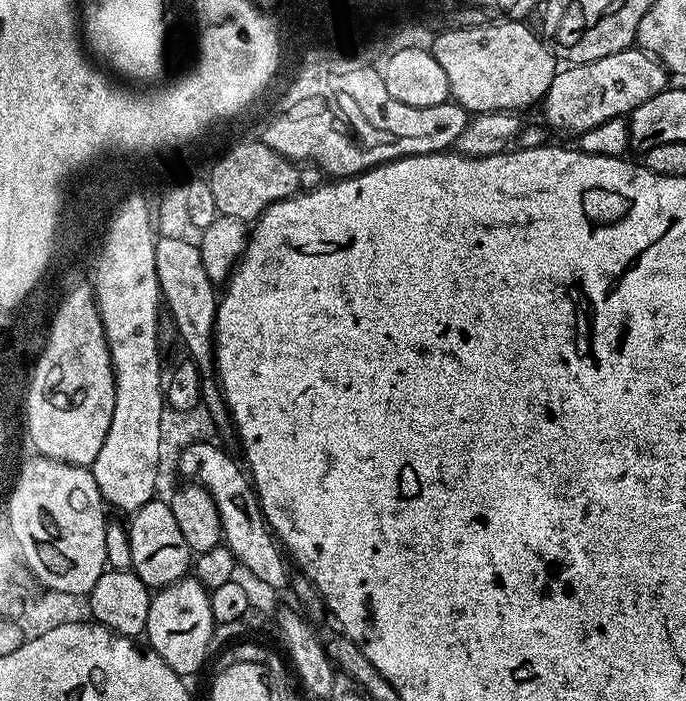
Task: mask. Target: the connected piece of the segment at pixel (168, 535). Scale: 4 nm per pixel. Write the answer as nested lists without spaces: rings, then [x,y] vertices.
[[[154,498],[146,502],[137,512],[131,513],[126,527],[129,536],[131,571],[150,590],[159,590],[185,579],[194,564],[194,553],[182,538],[182,529],[174,519],[174,510],[167,499]]]

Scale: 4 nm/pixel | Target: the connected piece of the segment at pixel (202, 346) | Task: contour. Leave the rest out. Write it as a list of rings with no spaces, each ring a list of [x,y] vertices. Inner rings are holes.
[[[160,236],[155,244],[155,272],[158,274],[160,293],[163,305],[169,310],[176,332],[184,342],[189,359],[193,360],[201,376],[201,405],[210,412],[217,427],[229,425],[230,413],[224,401],[223,391],[215,375],[215,322],[217,293],[214,294],[214,282],[202,266],[200,249],[197,246]],[[212,375],[212,377],[210,377]]]

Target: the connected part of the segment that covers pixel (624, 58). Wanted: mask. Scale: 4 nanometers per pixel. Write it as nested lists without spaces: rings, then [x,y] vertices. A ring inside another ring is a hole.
[[[636,46],[622,50],[618,54],[606,54],[606,58],[598,58],[594,62],[568,64],[561,67],[550,82],[550,90],[542,101],[542,109],[544,108],[542,120],[553,133],[569,132],[572,138],[579,138],[586,130],[594,130],[594,126],[610,122],[610,118],[627,117],[638,106],[642,106],[642,102],[650,102],[654,94],[663,92],[669,84],[670,76],[664,65],[648,53],[641,52]]]

